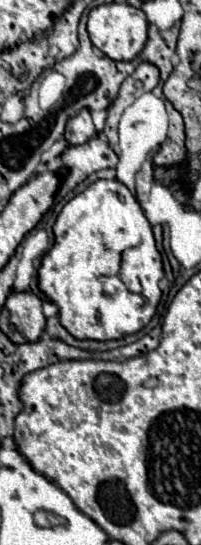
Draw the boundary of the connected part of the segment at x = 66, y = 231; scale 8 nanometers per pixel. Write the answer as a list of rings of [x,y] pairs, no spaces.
[[[97,180],[71,198],[53,224],[55,242],[41,260],[39,290],[59,308],[61,326],[77,340],[119,340],[149,324],[161,300],[161,254],[139,202],[117,180]]]

